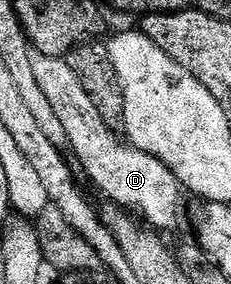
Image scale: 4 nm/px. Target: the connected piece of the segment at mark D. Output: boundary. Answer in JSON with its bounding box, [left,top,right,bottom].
[30,50,186,232]

